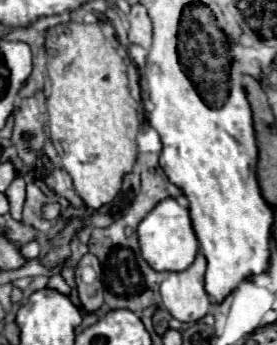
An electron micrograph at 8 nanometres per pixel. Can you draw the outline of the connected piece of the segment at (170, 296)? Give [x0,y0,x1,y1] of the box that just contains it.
[161,254,211,322]

